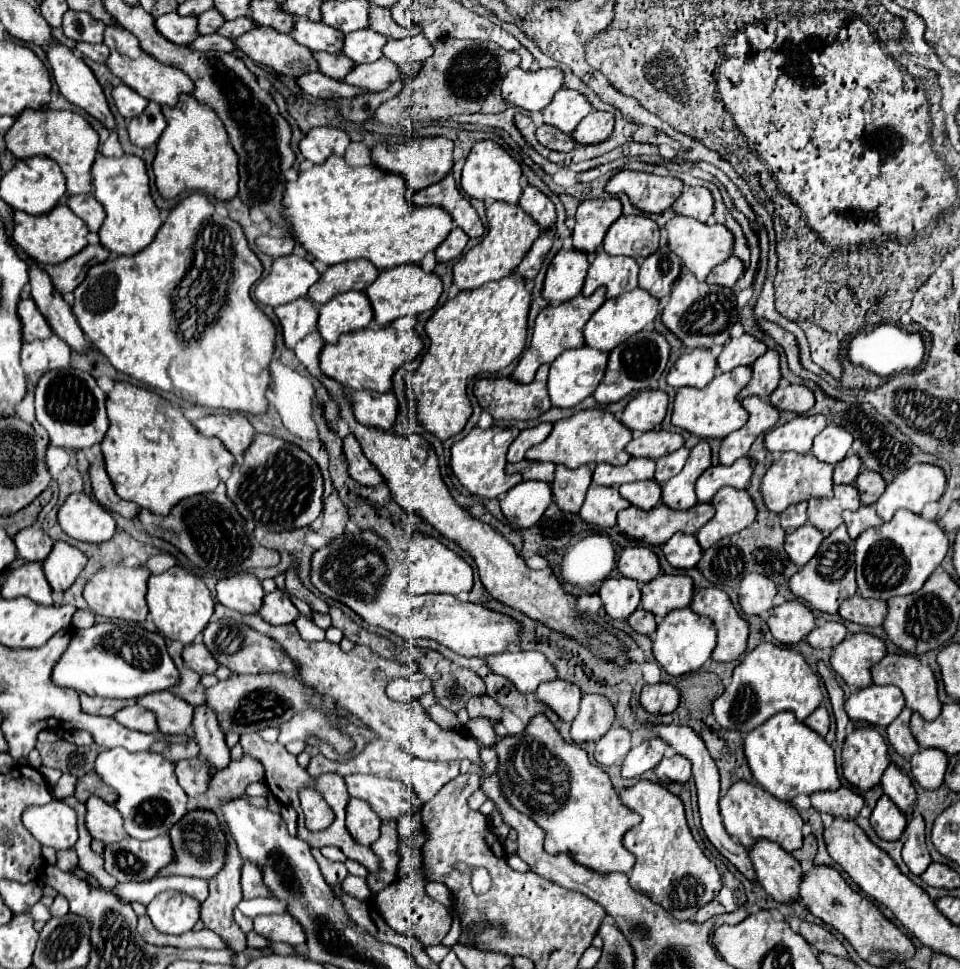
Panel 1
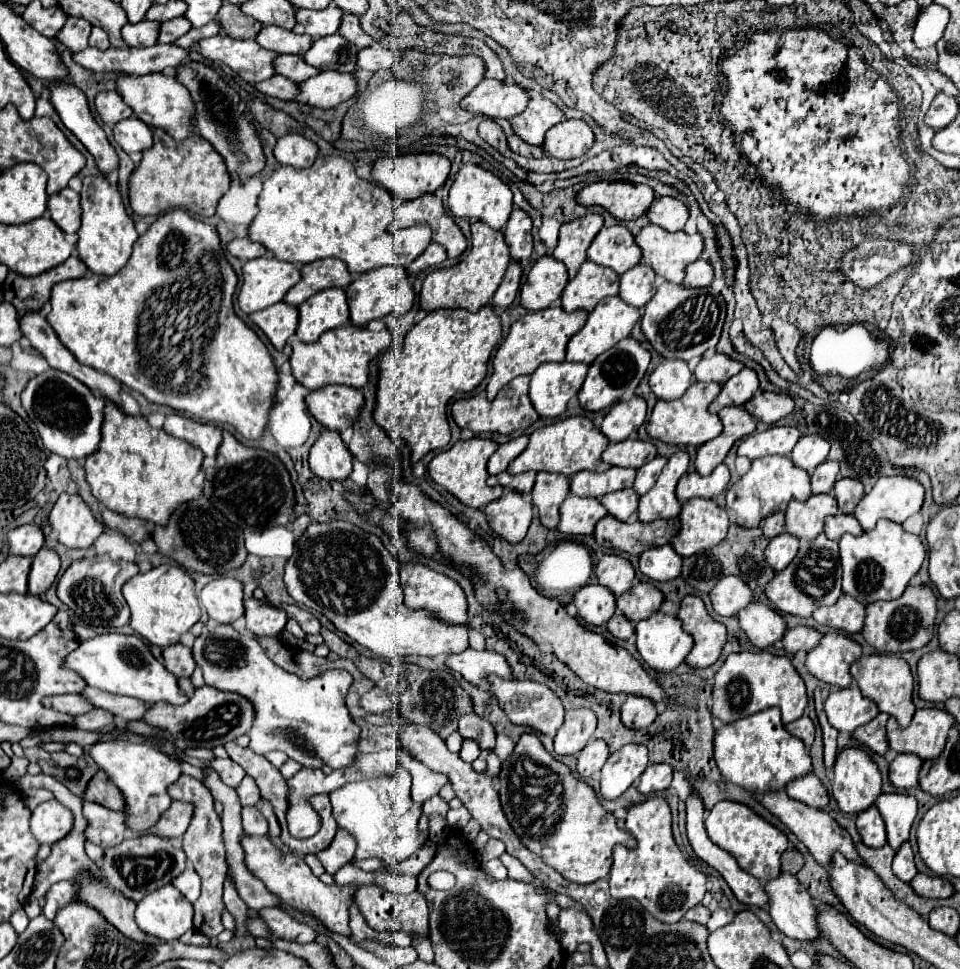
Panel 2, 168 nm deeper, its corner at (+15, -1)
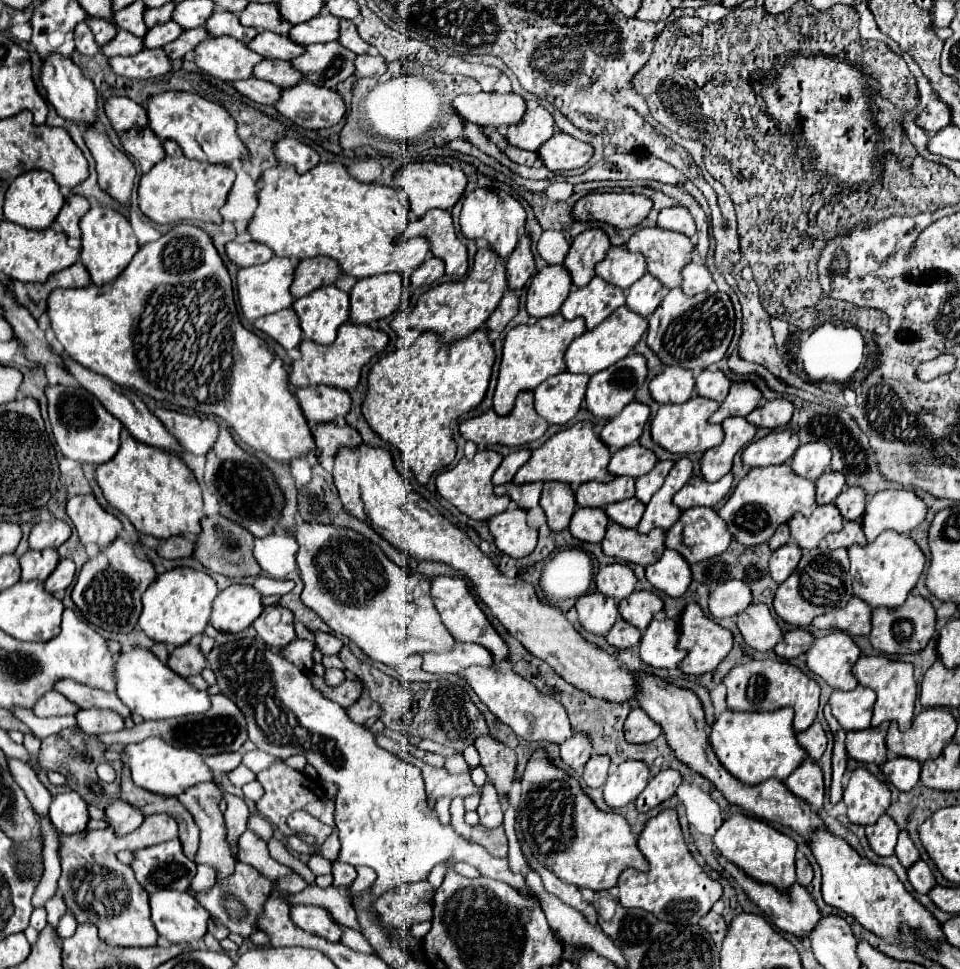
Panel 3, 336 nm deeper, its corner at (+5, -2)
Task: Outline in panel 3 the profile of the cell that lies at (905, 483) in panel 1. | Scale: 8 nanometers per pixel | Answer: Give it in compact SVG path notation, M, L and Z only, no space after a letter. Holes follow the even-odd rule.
M881 490L875 494L863 514L863 532L873 542L883 530L911 532L927 516L927 504L913 490Z

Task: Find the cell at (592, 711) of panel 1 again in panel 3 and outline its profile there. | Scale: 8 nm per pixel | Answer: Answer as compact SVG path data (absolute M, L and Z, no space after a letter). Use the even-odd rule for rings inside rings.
M577 732L561 744L561 758L567 766L579 768L591 758L591 752L593 752L591 746L593 746L591 736L583 734L583 732Z

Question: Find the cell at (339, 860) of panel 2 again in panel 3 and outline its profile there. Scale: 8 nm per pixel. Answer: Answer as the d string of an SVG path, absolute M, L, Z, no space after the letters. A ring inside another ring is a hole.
M335 860L333 862L333 878L335 878L335 886L347 886L357 878L357 870L351 864Z

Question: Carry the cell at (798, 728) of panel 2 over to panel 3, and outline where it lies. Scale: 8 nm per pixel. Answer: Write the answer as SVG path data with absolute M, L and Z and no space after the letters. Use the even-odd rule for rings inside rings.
M815 720L807 730L803 730L803 732L797 734L797 742L807 750L807 754L809 754L813 760L819 760L821 754L825 752L827 736L825 736L823 726Z

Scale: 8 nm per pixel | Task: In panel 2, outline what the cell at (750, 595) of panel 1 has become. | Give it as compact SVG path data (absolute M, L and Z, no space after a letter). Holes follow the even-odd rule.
M723 577L717 581L713 591L709 591L713 611L717 615L735 615L739 609L751 603L751 589L739 577Z

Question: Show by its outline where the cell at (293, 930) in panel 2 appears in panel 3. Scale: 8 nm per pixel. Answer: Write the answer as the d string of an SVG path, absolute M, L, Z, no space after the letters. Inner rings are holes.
M293 906L291 920L309 934L321 936L329 942L339 942L341 928L331 920L329 912L319 906Z

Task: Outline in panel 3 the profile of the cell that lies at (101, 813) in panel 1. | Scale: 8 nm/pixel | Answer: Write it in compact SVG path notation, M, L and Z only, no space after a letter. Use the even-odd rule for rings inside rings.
M115 800L109 806L105 806L105 820L117 836L123 836L141 826L143 814L139 810L135 810L133 806L129 806L121 800Z

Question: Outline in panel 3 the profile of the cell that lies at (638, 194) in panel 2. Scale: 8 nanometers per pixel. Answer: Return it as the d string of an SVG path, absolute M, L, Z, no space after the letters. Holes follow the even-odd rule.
M589 192L577 200L573 216L577 220L599 220L615 228L639 226L651 212L653 202L643 194Z

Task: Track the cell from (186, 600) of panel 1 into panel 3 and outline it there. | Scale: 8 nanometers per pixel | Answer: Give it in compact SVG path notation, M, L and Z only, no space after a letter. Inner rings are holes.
M173 568L155 578L155 582L145 590L141 602L143 612L139 616L141 630L155 642L163 642L169 648L187 644L193 636L203 634L211 616L211 602L219 594L215 580L201 570L193 568Z

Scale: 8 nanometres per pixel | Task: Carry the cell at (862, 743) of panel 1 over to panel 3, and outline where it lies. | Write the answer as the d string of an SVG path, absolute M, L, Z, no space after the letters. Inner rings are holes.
M857 768L851 772L851 778L845 786L843 802L847 804L849 820L867 826L875 824L877 818L887 810L891 802L891 790L867 768Z

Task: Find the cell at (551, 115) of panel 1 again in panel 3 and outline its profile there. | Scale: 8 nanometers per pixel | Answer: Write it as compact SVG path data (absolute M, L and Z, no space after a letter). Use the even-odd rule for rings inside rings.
M533 106L525 112L521 122L507 128L505 138L509 144L537 152L543 142L555 134L555 120L551 112L543 106Z

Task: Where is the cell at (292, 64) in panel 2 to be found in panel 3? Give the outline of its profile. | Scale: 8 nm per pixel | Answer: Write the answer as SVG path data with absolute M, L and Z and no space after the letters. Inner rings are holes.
M265 58L263 62L259 62L259 66L255 66L255 76L281 88L291 88L303 80L303 74L289 60L271 58Z

